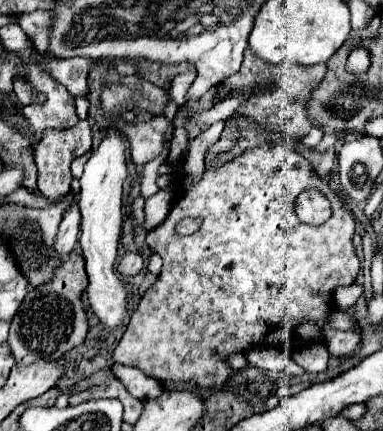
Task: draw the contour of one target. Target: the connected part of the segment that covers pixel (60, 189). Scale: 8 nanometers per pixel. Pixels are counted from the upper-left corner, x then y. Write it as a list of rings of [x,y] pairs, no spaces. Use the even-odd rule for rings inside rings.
[[[79,120],[76,126],[66,130],[48,130],[36,148],[36,164],[38,164],[38,188],[50,200],[56,202],[70,192],[70,164],[74,158],[90,152],[92,148],[92,129],[88,120]]]

